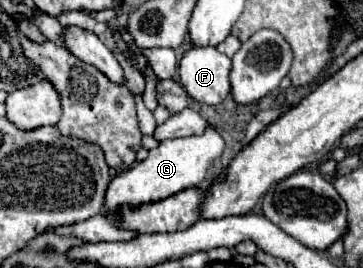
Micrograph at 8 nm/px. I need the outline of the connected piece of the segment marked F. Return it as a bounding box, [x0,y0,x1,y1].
[179,46,231,104]

